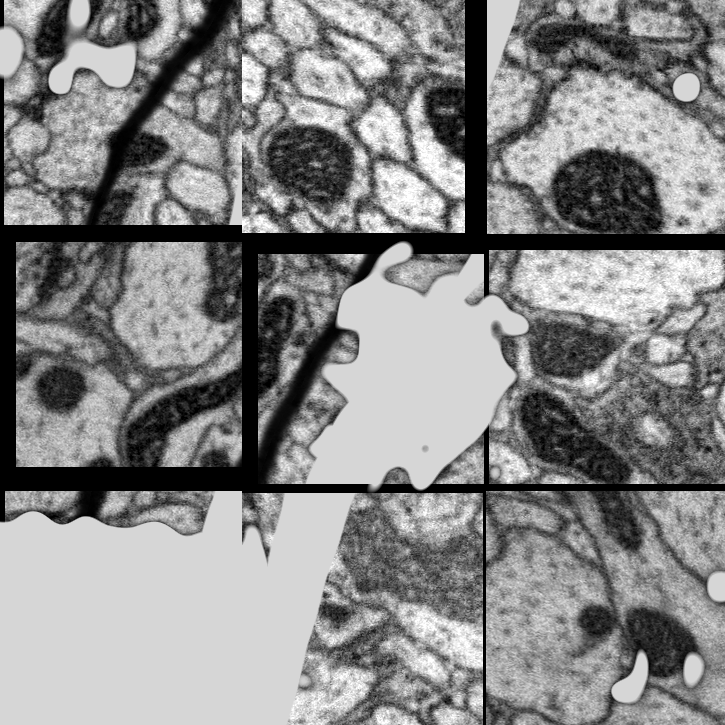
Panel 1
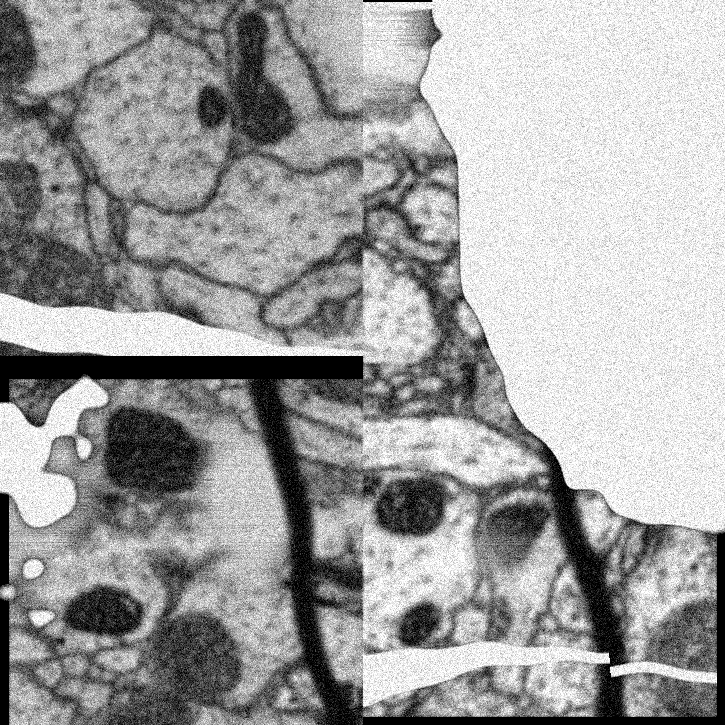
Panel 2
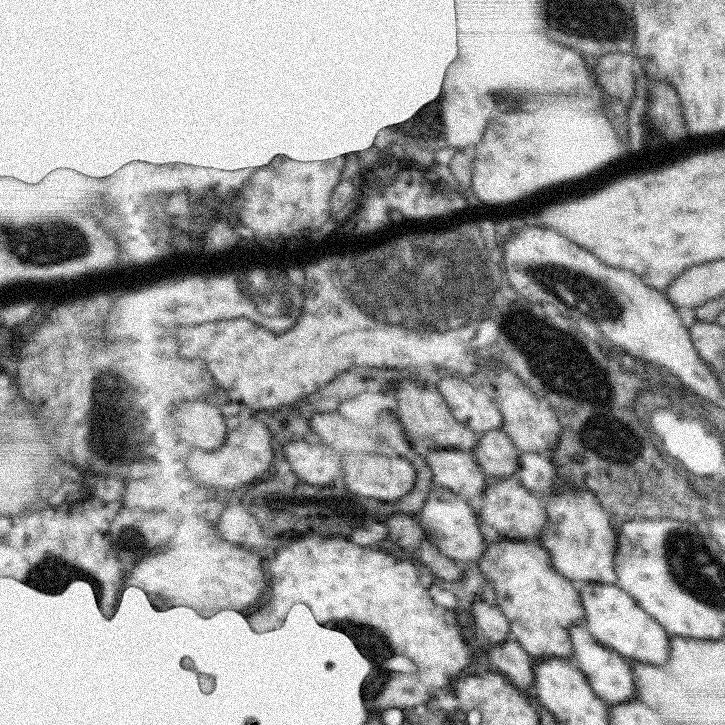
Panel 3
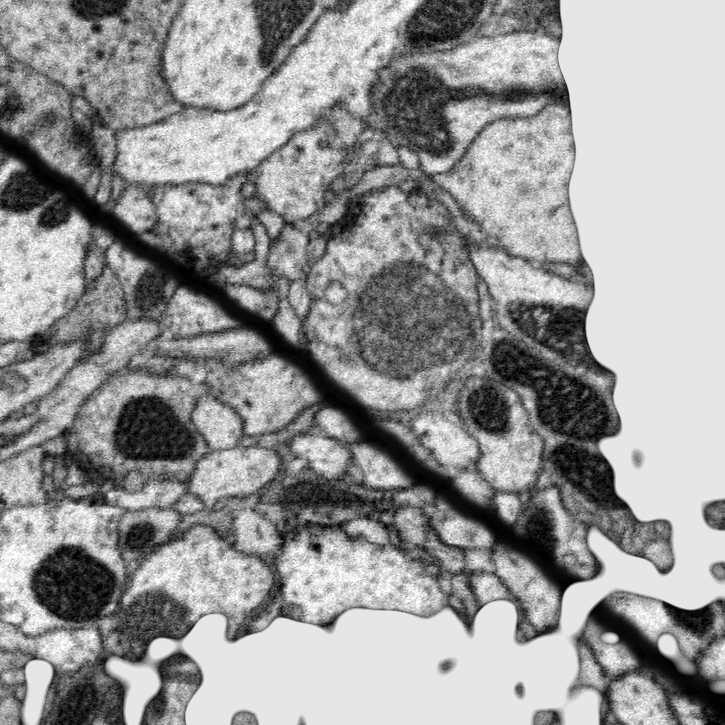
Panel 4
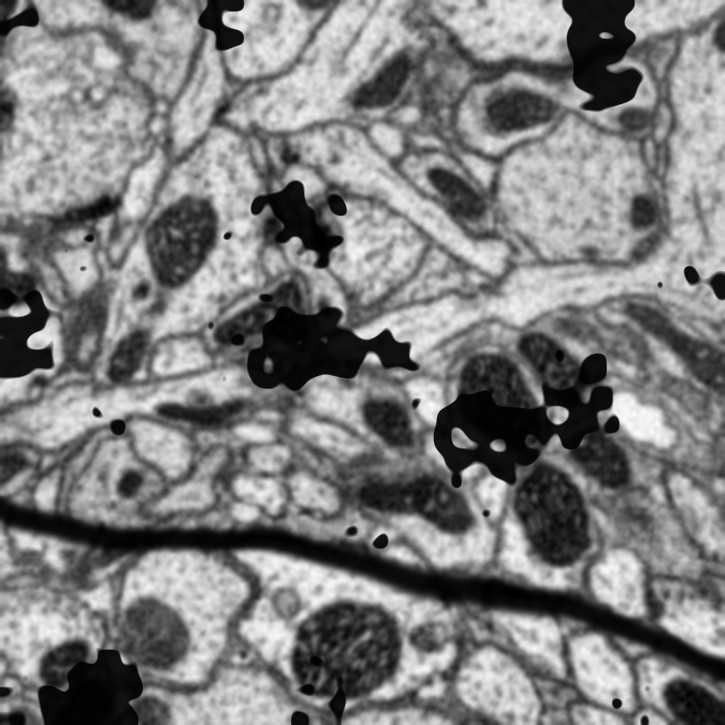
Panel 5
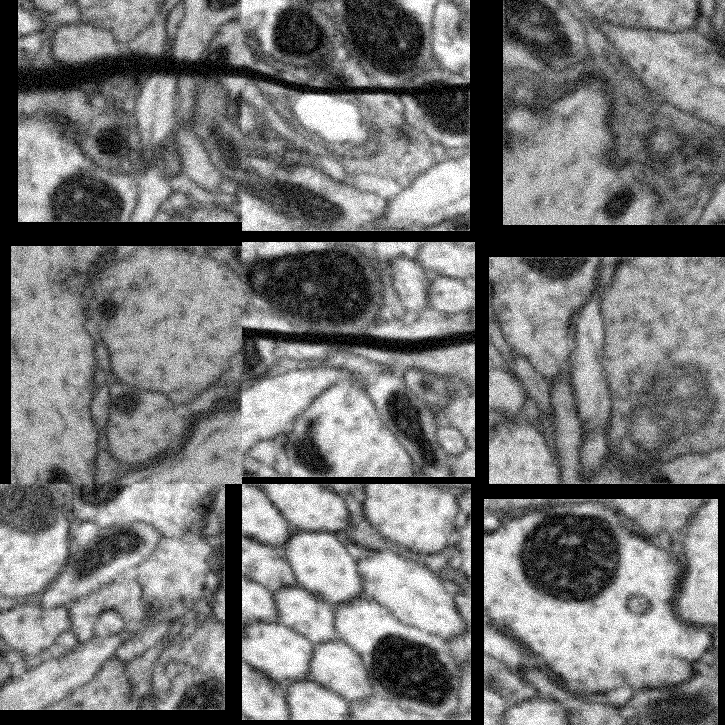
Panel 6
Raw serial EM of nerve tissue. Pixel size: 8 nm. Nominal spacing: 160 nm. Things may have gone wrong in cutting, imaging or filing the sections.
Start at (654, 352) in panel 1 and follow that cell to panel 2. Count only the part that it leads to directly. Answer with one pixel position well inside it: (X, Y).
(291, 307)

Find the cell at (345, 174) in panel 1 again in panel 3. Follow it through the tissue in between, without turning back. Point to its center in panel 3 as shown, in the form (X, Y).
(541, 606)

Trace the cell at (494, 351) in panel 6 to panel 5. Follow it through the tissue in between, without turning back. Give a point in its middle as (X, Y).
(348, 158)

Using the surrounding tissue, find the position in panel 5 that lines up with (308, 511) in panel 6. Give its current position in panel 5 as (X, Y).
(594, 716)

